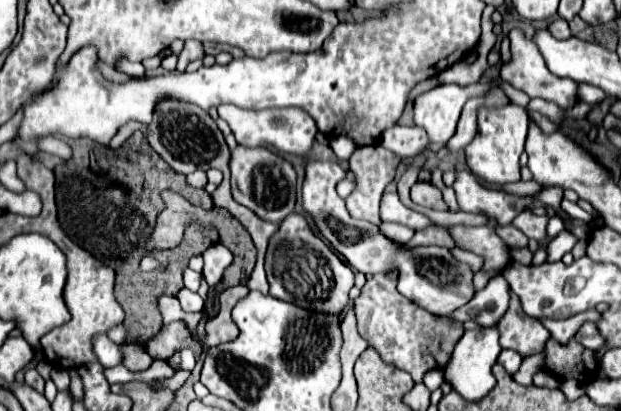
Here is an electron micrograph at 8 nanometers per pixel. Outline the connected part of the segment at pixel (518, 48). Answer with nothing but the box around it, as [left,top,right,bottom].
[499,29,579,111]

